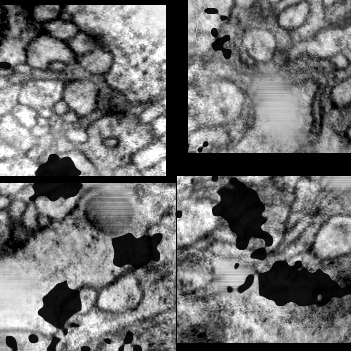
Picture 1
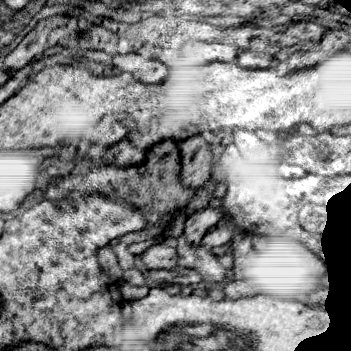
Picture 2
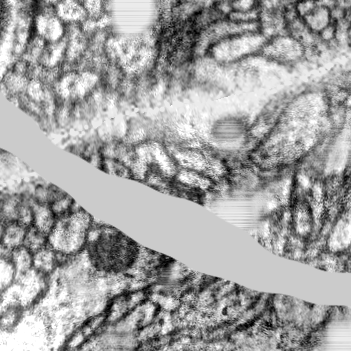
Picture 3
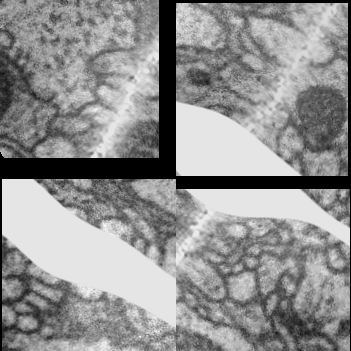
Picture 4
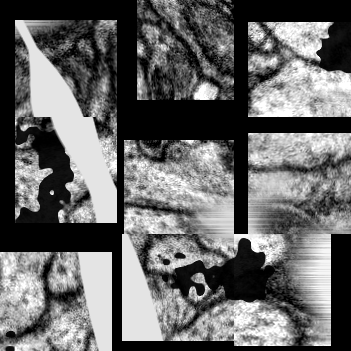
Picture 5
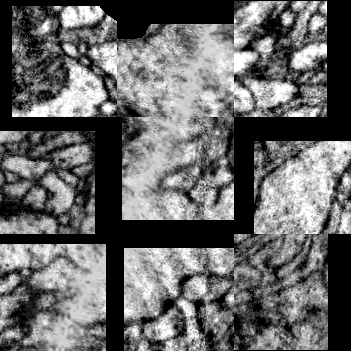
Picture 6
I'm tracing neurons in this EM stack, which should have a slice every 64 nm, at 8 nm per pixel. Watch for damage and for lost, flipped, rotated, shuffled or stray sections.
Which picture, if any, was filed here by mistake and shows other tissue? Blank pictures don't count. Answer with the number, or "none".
5

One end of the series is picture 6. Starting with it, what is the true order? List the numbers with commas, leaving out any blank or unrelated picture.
6, 2, 1, 4, 3

